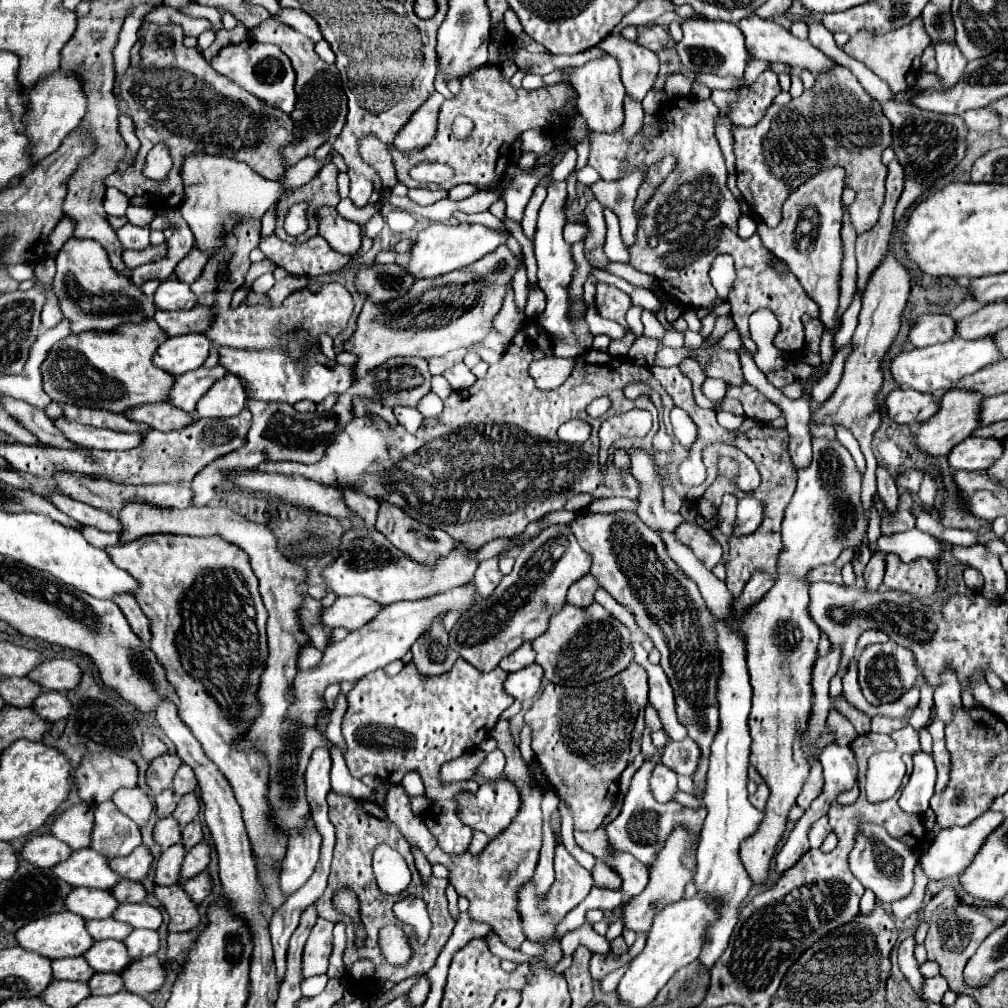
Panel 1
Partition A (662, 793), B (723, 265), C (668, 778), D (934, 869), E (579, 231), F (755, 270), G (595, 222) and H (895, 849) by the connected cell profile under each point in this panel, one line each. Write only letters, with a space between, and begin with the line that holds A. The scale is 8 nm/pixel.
A C
B
D
E
F
G
H

